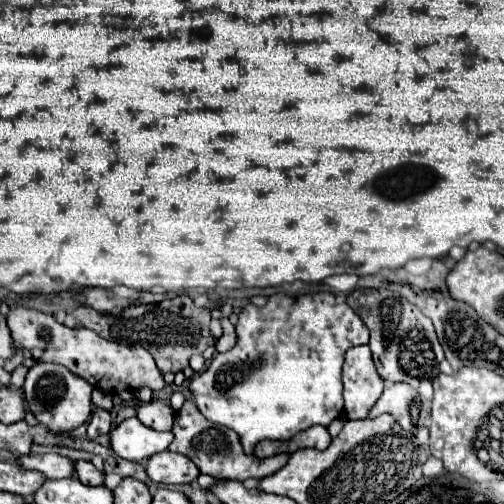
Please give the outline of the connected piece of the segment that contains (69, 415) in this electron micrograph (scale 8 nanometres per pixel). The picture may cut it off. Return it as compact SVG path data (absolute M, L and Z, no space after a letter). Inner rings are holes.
M36 362L36 366L32 366L26 374L26 382L22 390L28 402L28 410L34 414L34 418L40 424L44 424L54 434L64 434L82 426L92 414L92 400L90 400L92 386L82 378L76 378L64 366Z

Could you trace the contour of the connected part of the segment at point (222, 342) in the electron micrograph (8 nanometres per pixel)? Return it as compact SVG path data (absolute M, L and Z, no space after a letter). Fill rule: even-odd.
M224 318L224 320L220 320L222 322L222 328L224 328L224 334L222 334L222 338L218 340L218 344L216 344L216 350L218 352L228 352L234 344L236 344L236 334L234 334L234 326L230 324L230 320L228 318Z

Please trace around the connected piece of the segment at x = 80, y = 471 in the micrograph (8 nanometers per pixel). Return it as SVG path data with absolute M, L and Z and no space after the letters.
M86 460L74 462L74 472L82 484L88 484L88 486L100 486L102 484L104 474L92 462L86 462Z

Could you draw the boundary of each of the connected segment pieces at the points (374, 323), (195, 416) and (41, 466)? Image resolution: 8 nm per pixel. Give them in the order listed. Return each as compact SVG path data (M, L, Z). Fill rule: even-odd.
M384 288L374 292L370 290L366 294L350 292L346 304L364 320L370 330L368 346L372 350L378 376L384 382L406 382L418 388L422 380L434 380L440 374L438 366L444 360L444 350L436 338L432 320L398 292Z
M186 400L184 406L176 412L174 418L174 426L172 426L172 434L174 434L174 442L168 446L170 452L178 452L188 456L202 474L208 474L212 478L220 478L220 480L246 480L246 478L266 478L274 472L278 472L286 460L288 454L276 454L272 458L256 458L256 456L246 456L238 434L224 428L224 426L216 426L212 422L208 422L200 410L196 410L196 404L192 400Z
M26 454L18 456L18 466L22 470L36 470L46 478L68 478L74 476L72 462L60 454Z

